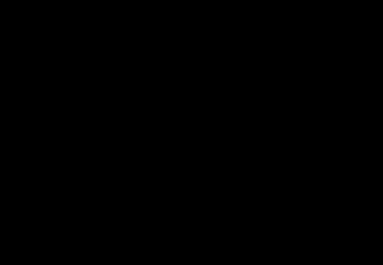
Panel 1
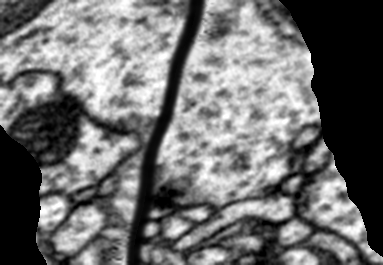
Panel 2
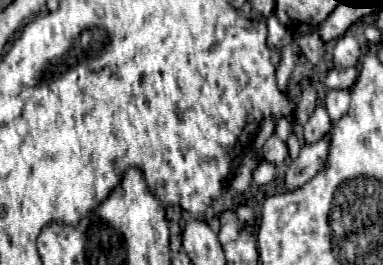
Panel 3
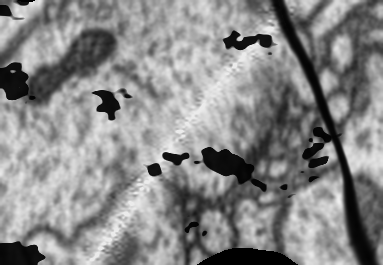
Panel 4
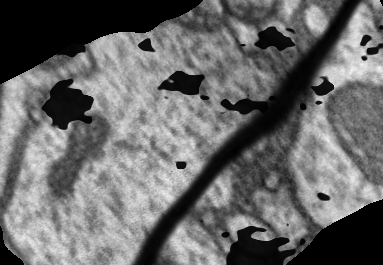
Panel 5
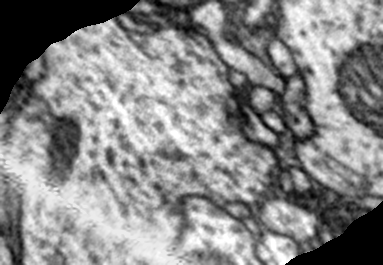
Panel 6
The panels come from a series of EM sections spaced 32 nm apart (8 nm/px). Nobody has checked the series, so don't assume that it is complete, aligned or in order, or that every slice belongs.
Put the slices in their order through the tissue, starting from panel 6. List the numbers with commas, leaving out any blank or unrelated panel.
6, 2, 3, 5, 4

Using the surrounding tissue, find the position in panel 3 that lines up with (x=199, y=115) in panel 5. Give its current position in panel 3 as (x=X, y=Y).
(x=191, y=71)

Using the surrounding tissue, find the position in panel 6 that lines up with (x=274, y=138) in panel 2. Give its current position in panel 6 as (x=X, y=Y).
(x=141, y=48)

